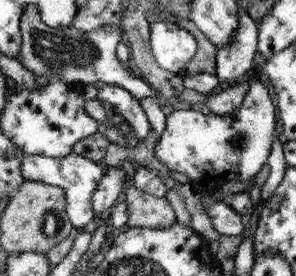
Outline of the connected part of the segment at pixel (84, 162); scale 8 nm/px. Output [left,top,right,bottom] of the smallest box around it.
[21,152,104,228]

